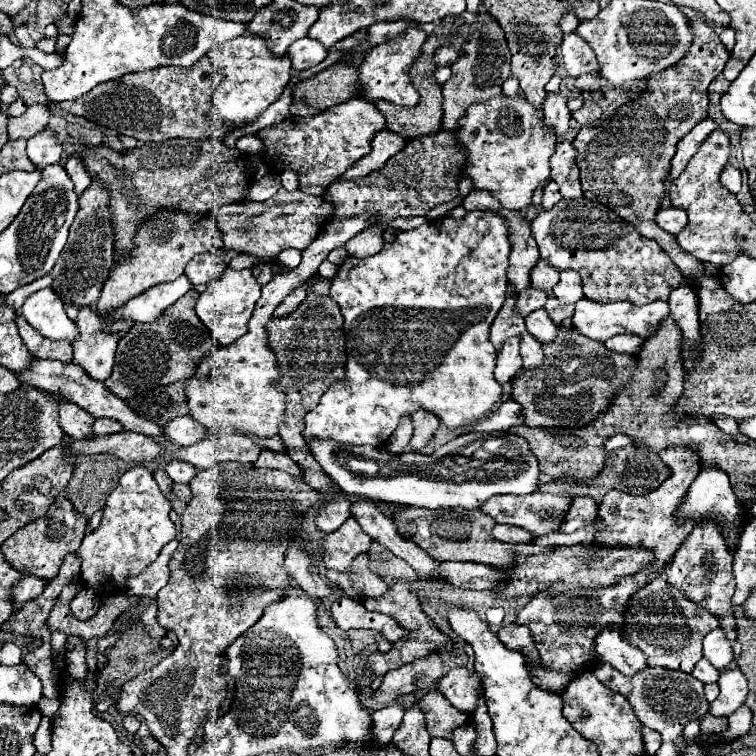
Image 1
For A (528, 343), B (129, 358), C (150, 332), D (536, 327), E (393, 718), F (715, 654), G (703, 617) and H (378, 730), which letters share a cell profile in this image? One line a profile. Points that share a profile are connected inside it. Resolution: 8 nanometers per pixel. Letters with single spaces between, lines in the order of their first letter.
A
B C
D
E H
F
G

